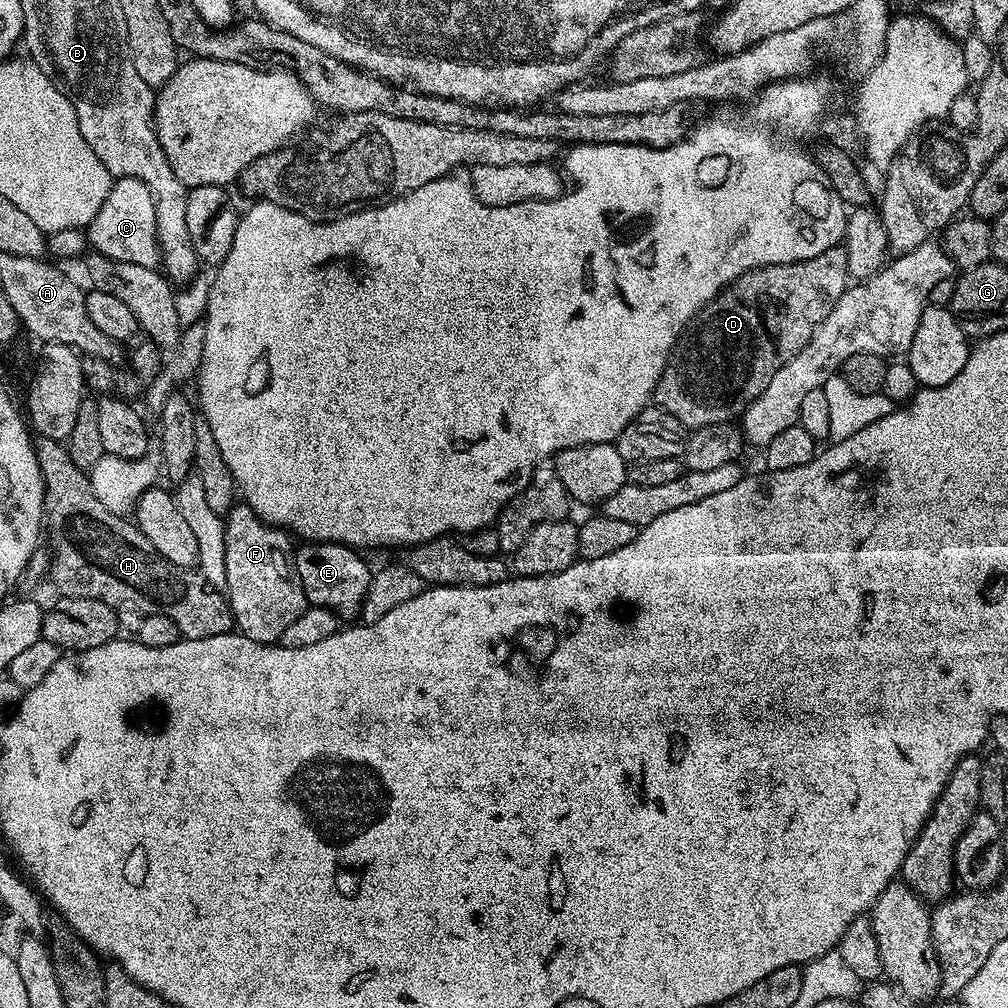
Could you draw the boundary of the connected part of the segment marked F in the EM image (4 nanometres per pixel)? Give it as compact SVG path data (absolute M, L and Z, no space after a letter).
M240 502L228 511L224 525L226 534L226 599L235 627L240 635L259 644L276 644L280 635L303 614L306 601L302 582L296 573L294 544L287 531L265 524L256 511Z

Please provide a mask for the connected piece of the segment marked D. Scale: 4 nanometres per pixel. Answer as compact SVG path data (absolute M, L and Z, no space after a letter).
M837 246L826 250L822 254L818 254L814 258L806 258L793 264L768 264L765 268L755 268L746 274L742 274L733 284L729 284L727 288L722 289L692 319L692 323L681 332L672 348L672 353L668 355L666 366L656 383L656 391L654 393L655 407L666 410L666 414L674 414L674 418L678 418L678 422L682 422L685 429L688 430L710 426L711 424L727 424L743 417L745 410L748 409L748 404L754 402L754 398L758 398L758 394L762 394L762 390L766 390L770 378L774 378L774 374L778 374L778 370L782 365L790 362L790 358L794 358L794 354L798 354L798 350L802 350L802 346L806 346L806 342L810 342L814 330L818 330L818 326L824 321L826 314L830 314L830 310L834 310L834 302L838 302L838 298L842 298L844 289L849 287L850 277L847 271L846 254L843 247Z

